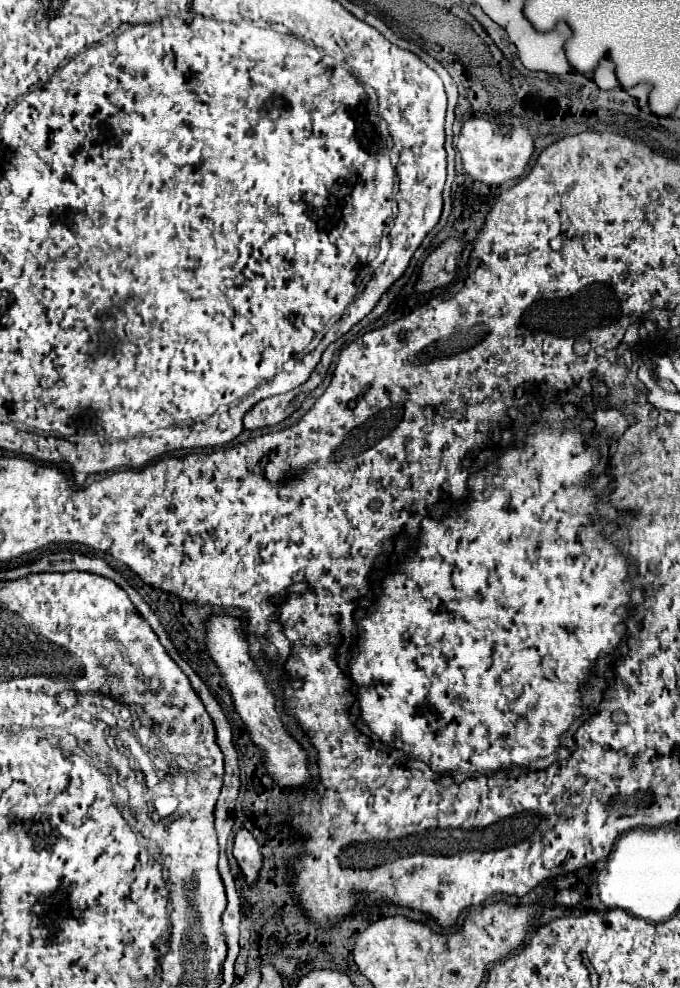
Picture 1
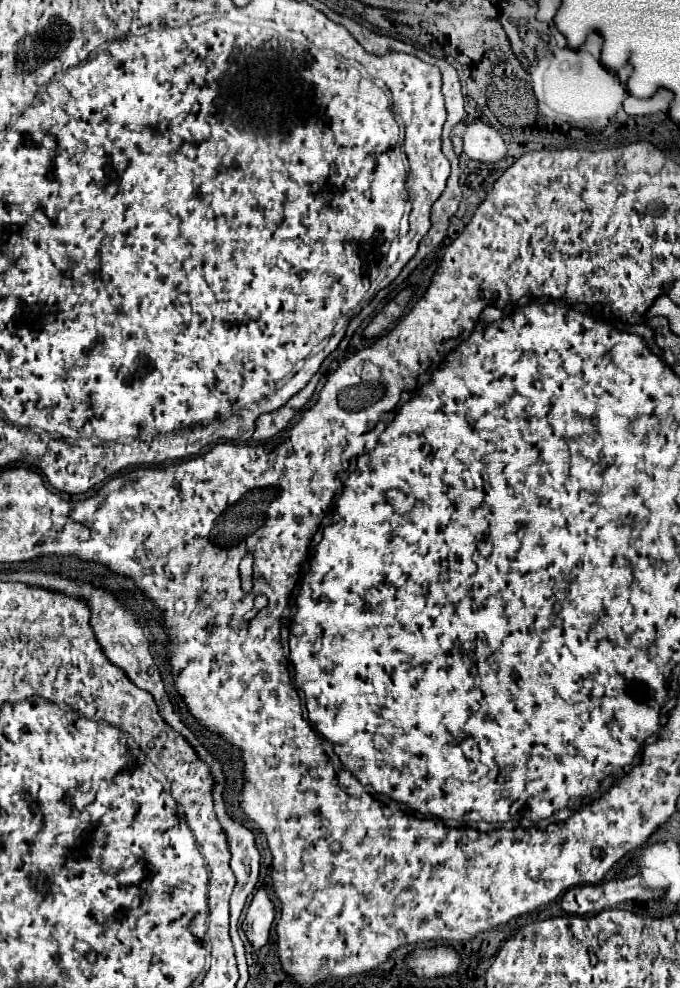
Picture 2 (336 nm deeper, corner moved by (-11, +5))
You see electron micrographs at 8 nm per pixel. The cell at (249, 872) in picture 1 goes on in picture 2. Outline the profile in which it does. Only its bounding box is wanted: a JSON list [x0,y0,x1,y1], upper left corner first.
[242,887,274,951]

